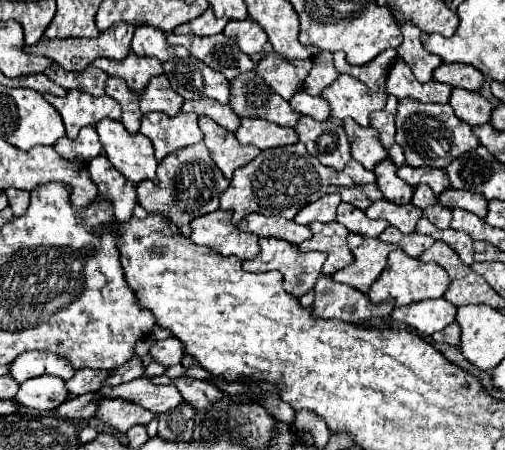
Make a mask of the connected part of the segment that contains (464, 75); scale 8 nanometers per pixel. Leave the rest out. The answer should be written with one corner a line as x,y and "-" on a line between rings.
443,63
433,71
433,79
439,83
451,85
451,87
461,87
469,91
479,91
483,85
483,75
475,67
469,65
457,65
457,63

